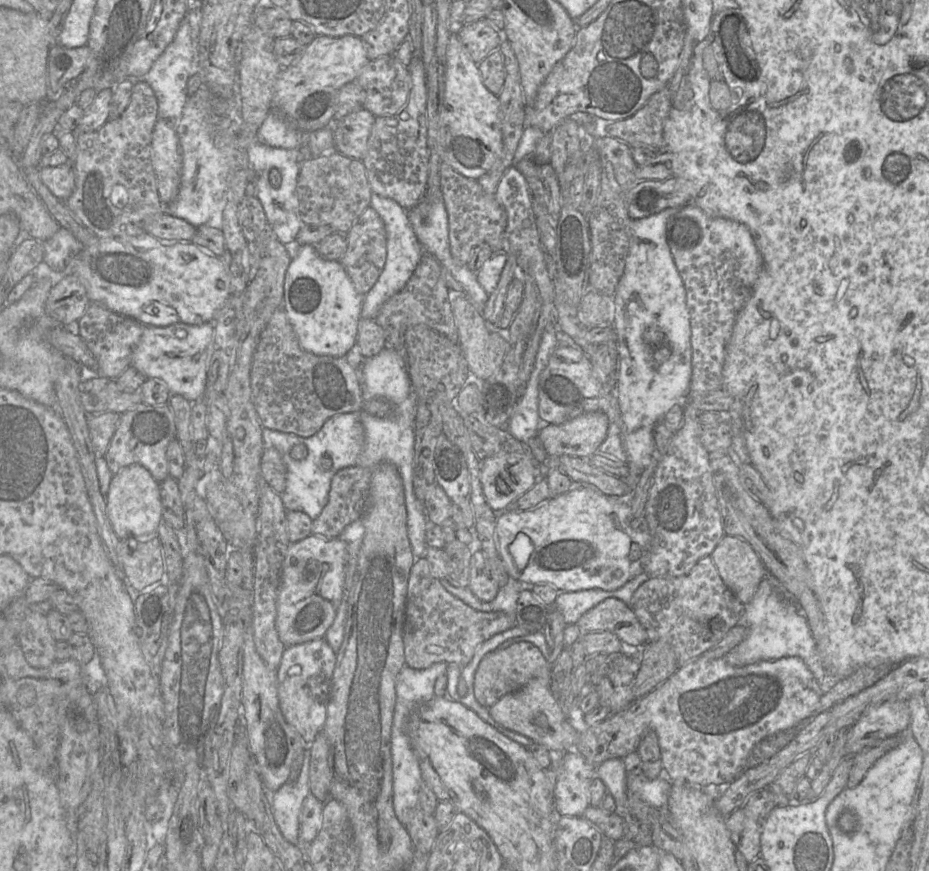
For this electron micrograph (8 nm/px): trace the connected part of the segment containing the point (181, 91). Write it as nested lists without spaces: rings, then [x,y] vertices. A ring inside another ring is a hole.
[[[188,11],[181,22],[174,40],[153,63],[142,78],[153,89],[158,102],[158,118],[176,123],[182,116],[187,95],[187,82],[197,72],[197,41],[200,11]]]

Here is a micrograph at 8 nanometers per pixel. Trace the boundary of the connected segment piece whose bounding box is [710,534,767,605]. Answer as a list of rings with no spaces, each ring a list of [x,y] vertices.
[[[725,534],[710,556],[724,583],[741,603],[748,604],[767,575],[754,548],[737,536]]]

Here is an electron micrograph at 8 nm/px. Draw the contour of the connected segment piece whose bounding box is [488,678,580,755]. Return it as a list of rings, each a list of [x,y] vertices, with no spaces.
[[[532,678],[522,688],[504,695],[488,708],[491,717],[502,727],[531,738],[545,746],[554,755],[574,749],[580,733],[569,722],[558,700],[550,690],[545,679]]]

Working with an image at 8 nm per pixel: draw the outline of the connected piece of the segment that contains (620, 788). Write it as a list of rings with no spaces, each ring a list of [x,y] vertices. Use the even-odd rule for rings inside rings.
[[[612,758],[602,762],[596,768],[598,776],[615,800],[615,813],[626,819],[631,817],[627,812],[627,779],[628,774],[622,759]]]

